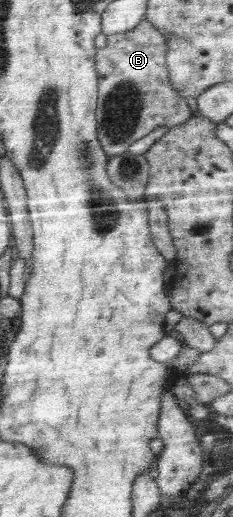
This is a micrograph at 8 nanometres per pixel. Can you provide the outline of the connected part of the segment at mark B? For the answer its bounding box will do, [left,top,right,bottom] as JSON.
[96,19,194,158]

